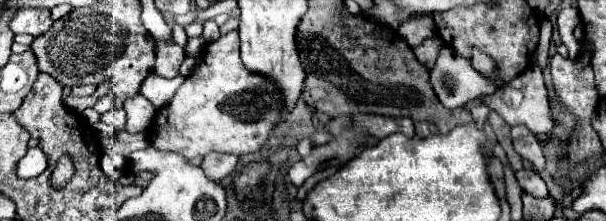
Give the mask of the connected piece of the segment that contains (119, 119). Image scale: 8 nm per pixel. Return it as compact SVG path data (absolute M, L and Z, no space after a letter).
M109 109L107 113L101 115L101 121L107 123L115 131L123 131L125 125L125 111L123 109Z

